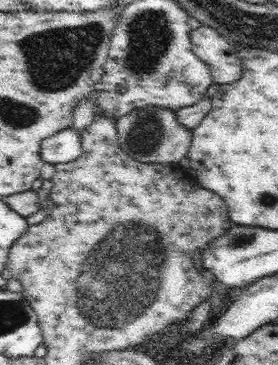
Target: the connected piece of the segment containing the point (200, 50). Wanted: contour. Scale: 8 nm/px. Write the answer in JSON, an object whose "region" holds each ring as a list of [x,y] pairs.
{"region":[[[202,25],[191,30],[193,52],[209,66],[213,83],[219,86],[236,82],[242,76],[237,46],[213,28]]]}

